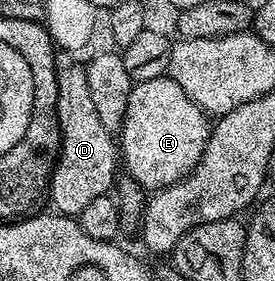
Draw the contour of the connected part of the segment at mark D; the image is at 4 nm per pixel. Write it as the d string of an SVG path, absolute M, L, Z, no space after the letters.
M83 65L68 66L59 71L59 79L60 157L52 173L50 202L52 198L56 205L53 207L59 213L78 216L92 200L107 195L113 189L118 178L118 146L113 131L106 129L94 108L87 69Z

